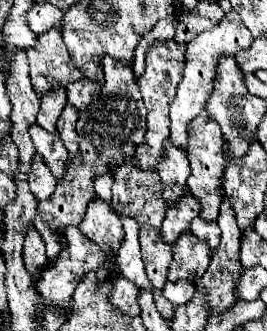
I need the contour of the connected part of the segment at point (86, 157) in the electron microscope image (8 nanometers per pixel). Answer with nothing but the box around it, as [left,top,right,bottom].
[34,56,146,262]

